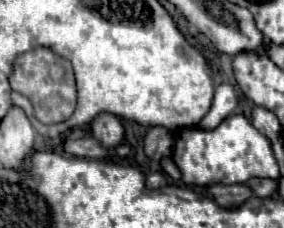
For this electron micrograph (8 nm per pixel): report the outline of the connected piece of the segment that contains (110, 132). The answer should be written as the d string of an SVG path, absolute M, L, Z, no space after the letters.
M100 112L92 120L92 134L102 142L102 146L118 146L124 136L124 126L122 120L114 114Z

